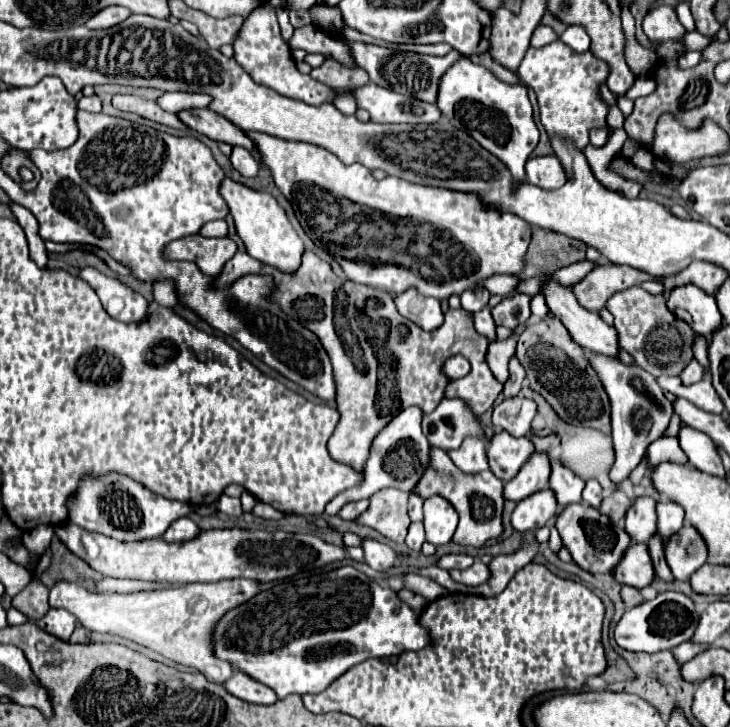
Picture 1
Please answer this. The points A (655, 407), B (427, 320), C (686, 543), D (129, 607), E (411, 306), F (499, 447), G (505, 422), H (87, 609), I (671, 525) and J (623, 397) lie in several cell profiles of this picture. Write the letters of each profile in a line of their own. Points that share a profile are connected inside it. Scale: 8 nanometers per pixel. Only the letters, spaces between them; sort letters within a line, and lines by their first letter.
A J
B E
C
D H
F
G
I

